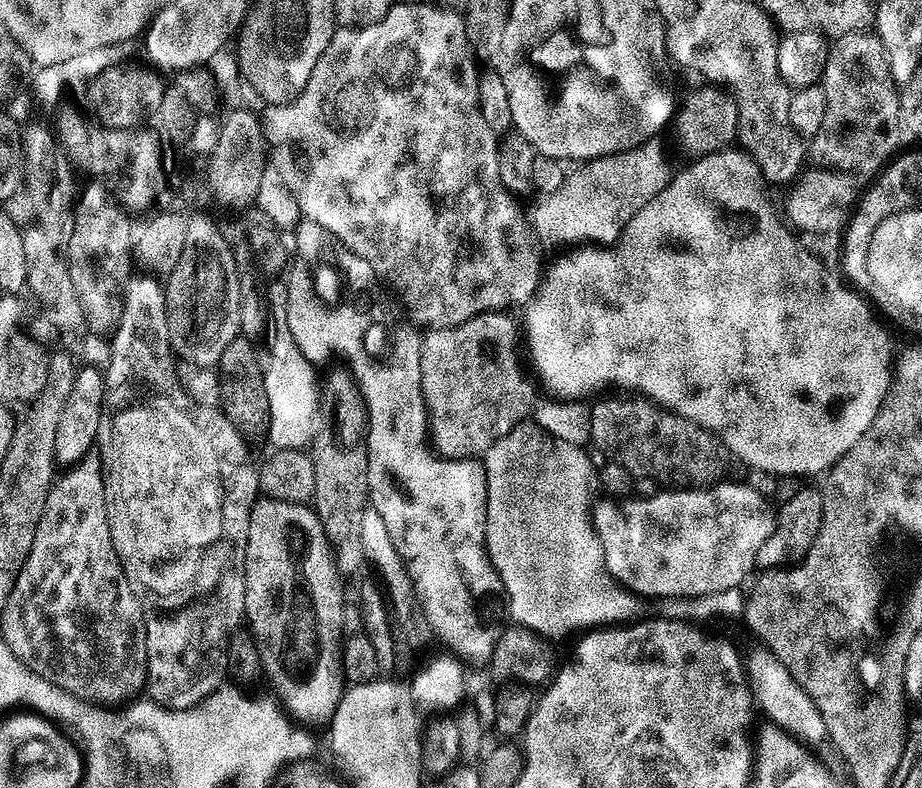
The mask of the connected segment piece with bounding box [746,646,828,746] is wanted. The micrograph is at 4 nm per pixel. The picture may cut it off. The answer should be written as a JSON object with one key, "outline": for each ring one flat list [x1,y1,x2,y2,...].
{"outline":[[758,646,749,656,746,656,746,675,748,686,752,689,752,699,755,707,760,708,768,715,767,719,791,733,802,744,817,746,828,740,826,722,822,722,822,714,814,706,810,694,794,682,790,670,782,664,780,659,774,655,769,648]]}

